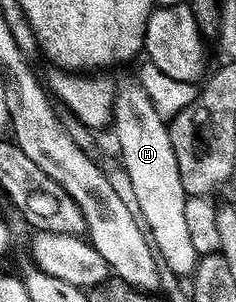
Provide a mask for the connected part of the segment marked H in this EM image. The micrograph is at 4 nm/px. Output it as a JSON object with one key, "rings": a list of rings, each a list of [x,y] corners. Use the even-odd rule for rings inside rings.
{"rings":[[[131,82],[114,93],[114,128],[119,152],[123,155],[121,168],[132,182],[140,217],[148,224],[151,232],[159,232],[155,246],[160,248],[161,255],[170,257],[175,260],[175,264],[183,264],[183,268],[187,269],[187,260],[183,260],[183,256],[191,256],[191,252],[175,252],[175,248],[187,248],[188,223],[183,222],[188,195],[178,174],[168,121],[155,109],[149,94],[145,94],[138,82]]]}

